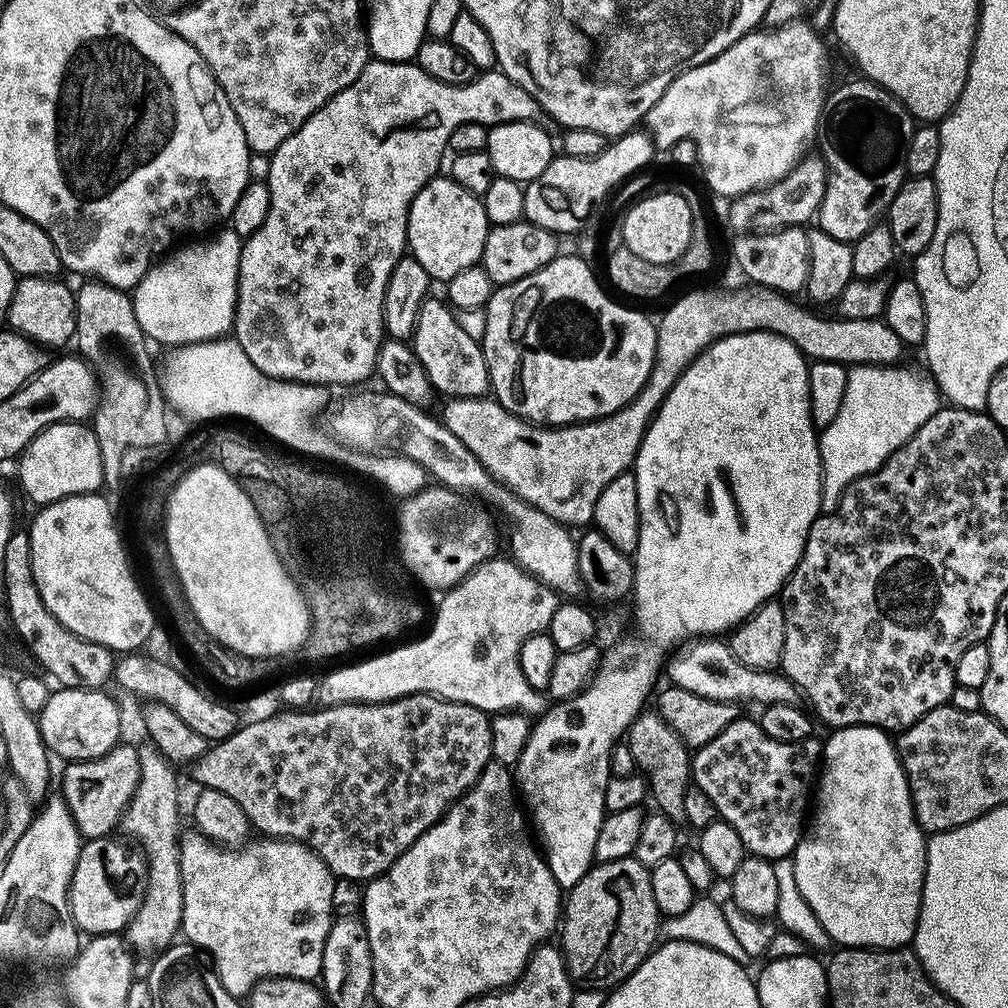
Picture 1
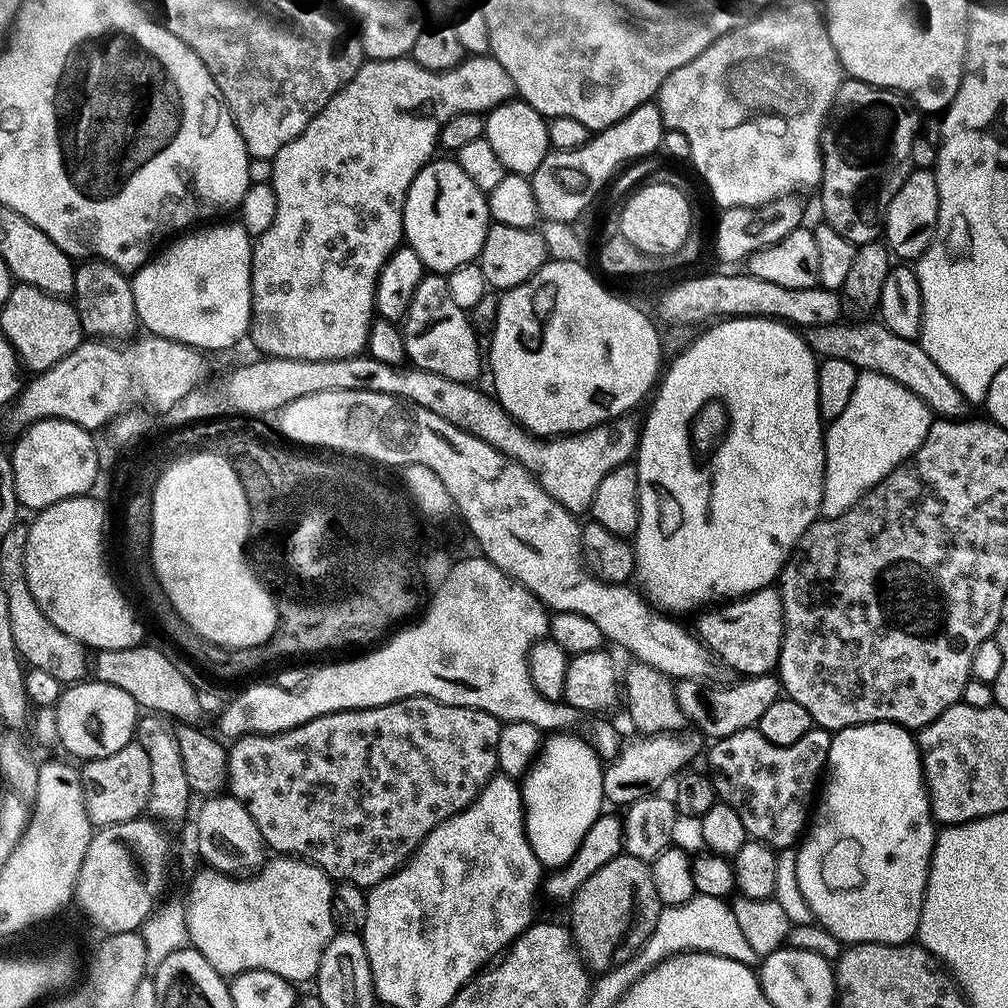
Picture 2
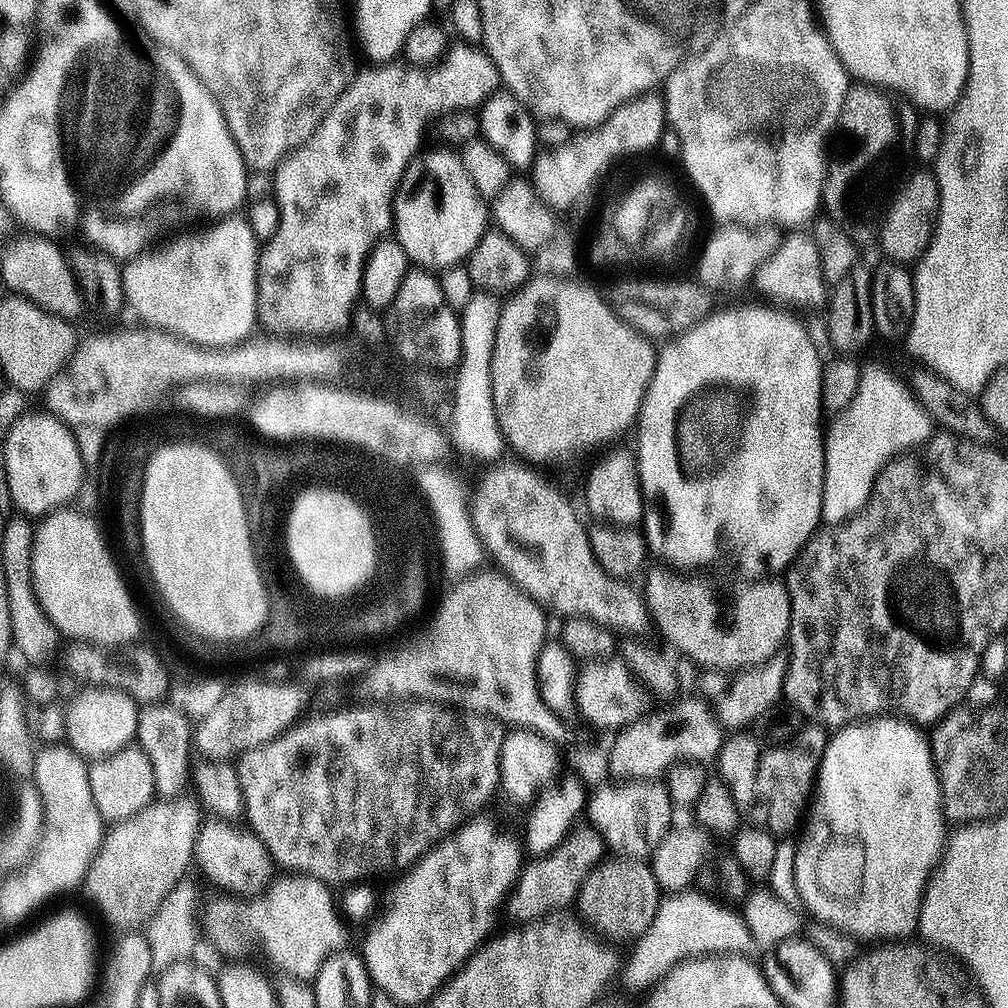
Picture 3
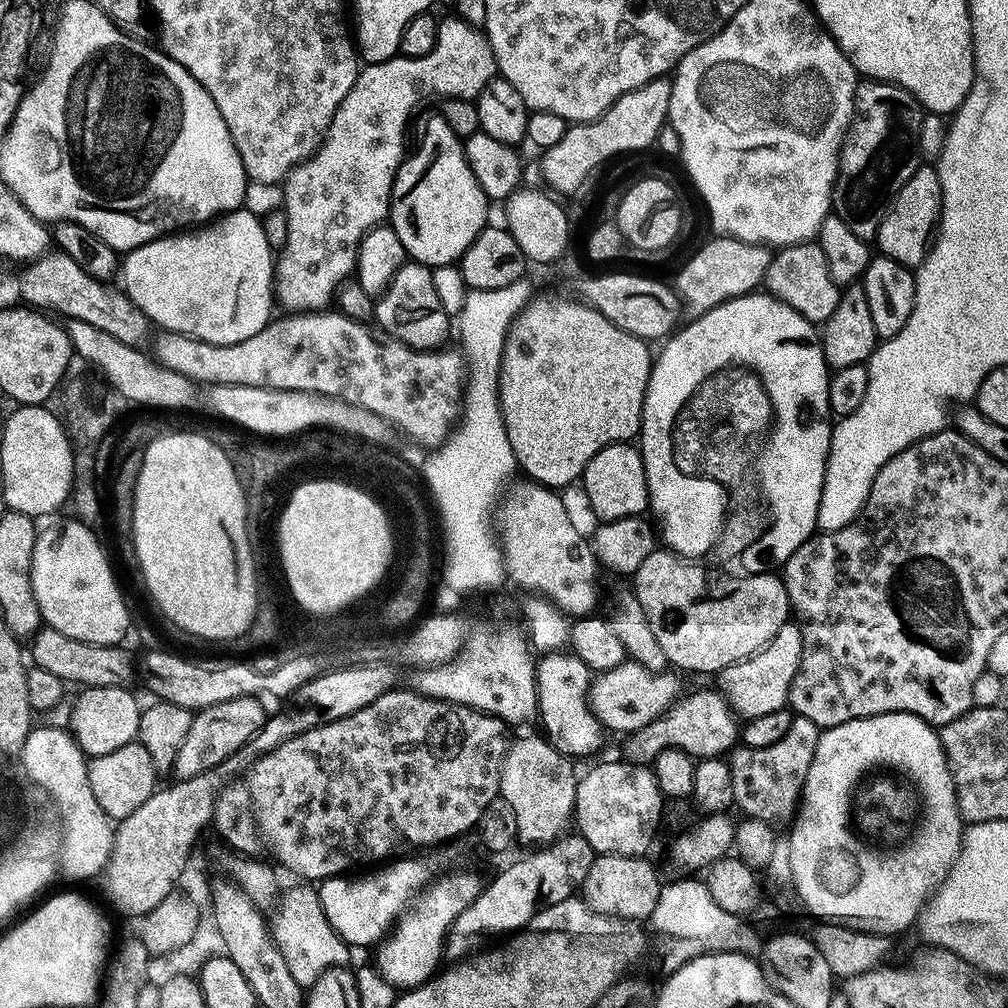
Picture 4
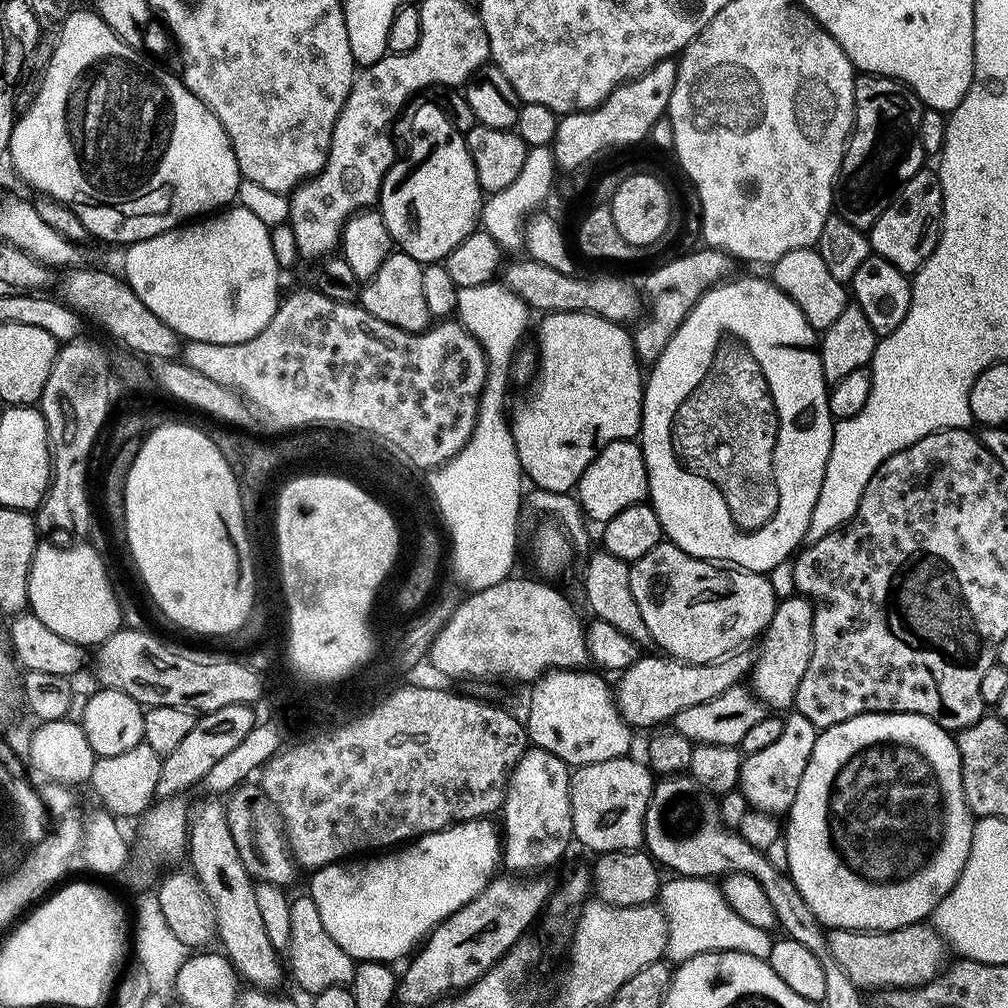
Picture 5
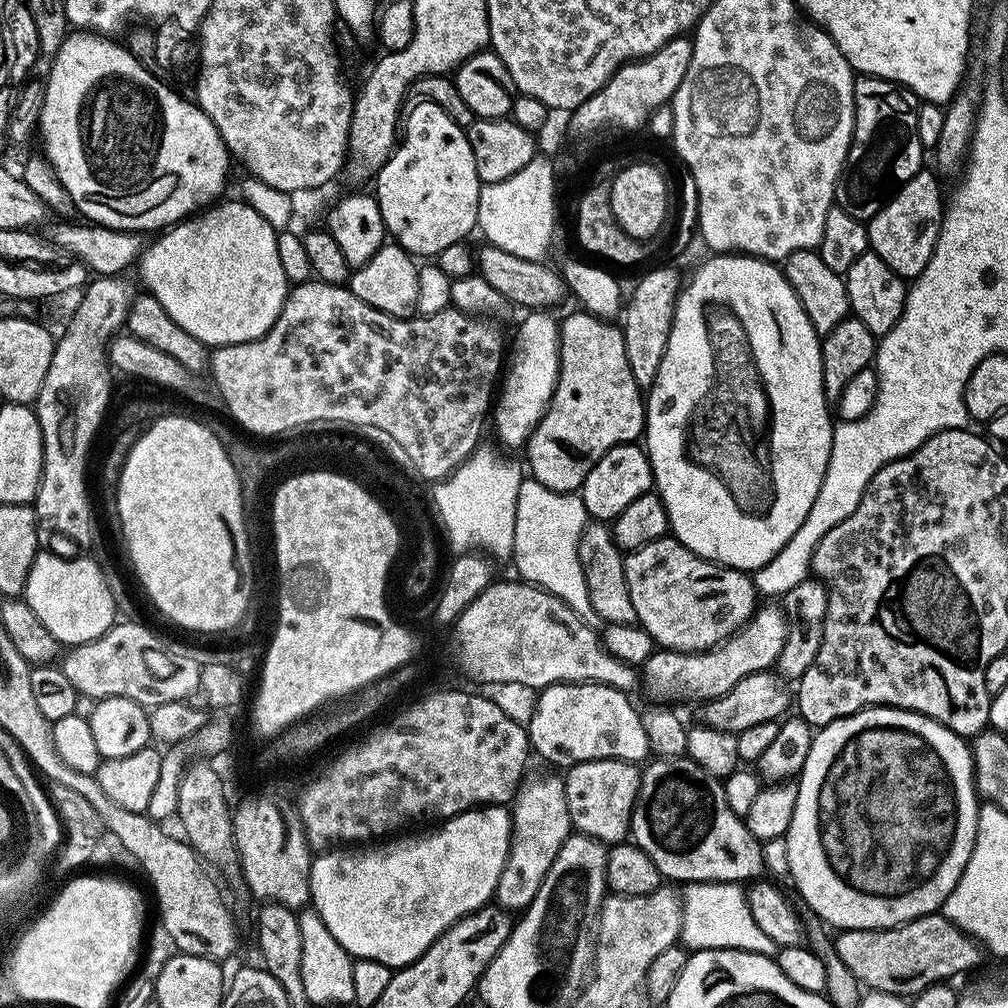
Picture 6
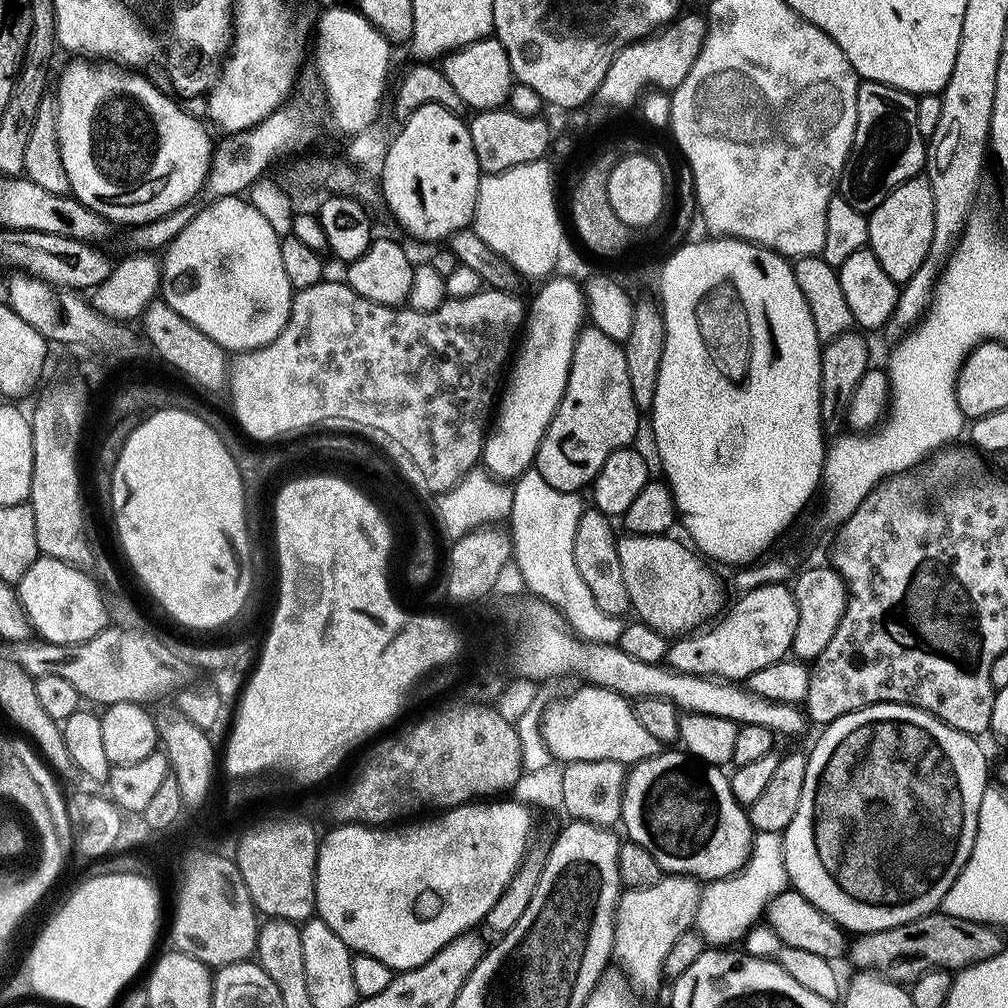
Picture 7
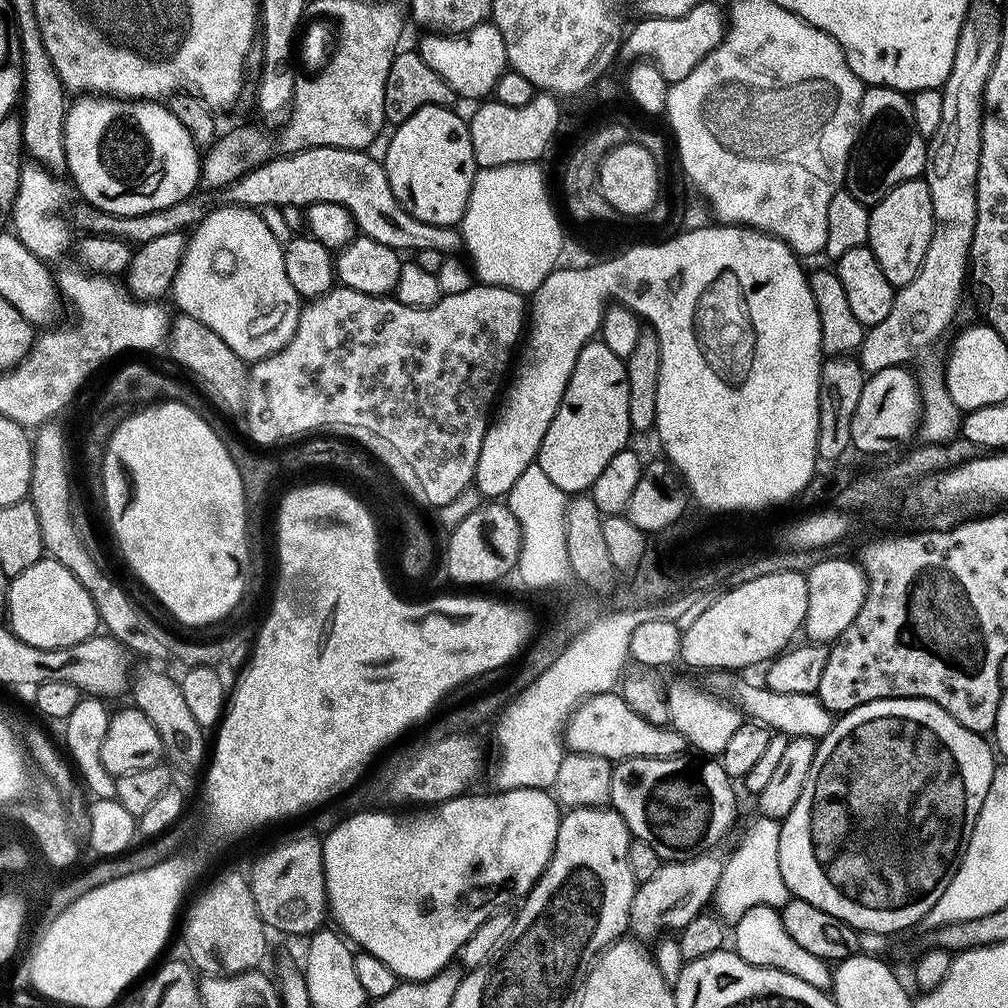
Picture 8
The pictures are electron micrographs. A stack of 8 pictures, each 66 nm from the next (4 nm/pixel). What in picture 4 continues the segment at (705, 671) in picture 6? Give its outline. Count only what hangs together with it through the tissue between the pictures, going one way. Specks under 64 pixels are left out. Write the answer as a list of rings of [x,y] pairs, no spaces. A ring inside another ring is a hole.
[[[625,658],[622,666],[614,666],[614,670],[601,672],[593,679],[588,701],[592,704],[592,713],[609,733],[631,734],[650,726],[650,722],[664,715],[681,699],[679,678],[675,671],[651,672],[635,660]]]

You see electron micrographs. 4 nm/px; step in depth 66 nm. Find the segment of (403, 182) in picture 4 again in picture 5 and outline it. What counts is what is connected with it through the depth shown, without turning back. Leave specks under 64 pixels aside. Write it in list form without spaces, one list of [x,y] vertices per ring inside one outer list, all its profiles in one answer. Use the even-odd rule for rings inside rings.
[[[439,103],[418,105],[412,116],[412,145],[409,146],[408,153],[405,156],[403,153],[384,175],[380,187],[378,211],[386,222],[386,230],[390,230],[393,245],[423,265],[442,262],[448,257],[450,250],[458,246],[458,242],[477,231],[481,223],[481,207],[482,193],[478,174],[474,174],[474,162],[464,141],[464,133],[452,125],[450,118],[446,118]]]

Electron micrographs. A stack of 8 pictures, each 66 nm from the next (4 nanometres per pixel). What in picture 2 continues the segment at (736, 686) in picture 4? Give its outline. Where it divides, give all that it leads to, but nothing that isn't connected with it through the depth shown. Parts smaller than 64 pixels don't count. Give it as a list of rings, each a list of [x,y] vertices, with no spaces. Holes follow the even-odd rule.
[[[775,675],[749,676],[737,681],[737,684],[724,682],[719,686],[702,680],[675,681],[676,700],[680,712],[689,725],[692,723],[697,728],[693,729],[701,737],[709,736],[709,741],[715,742],[747,728],[755,728],[758,718],[762,718],[762,713],[775,700],[781,699],[782,689]]]

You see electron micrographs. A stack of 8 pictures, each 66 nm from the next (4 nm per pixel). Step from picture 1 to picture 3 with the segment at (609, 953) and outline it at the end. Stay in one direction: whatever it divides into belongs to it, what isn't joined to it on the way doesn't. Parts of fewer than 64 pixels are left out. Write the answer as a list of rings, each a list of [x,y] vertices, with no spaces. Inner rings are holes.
[[[608,858],[582,882],[574,904],[580,907],[579,915],[597,936],[608,942],[632,942],[644,933],[650,922],[654,922],[661,899],[651,863],[640,858]]]

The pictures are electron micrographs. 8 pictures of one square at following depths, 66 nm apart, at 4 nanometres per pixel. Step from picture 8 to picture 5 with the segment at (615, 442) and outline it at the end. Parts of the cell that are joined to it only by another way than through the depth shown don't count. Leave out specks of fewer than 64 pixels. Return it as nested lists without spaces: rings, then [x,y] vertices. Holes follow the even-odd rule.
[[[549,312],[541,315],[540,329],[536,332],[536,344],[540,347],[540,373],[536,376],[536,385],[532,388],[532,393],[528,396],[525,404],[520,404],[510,416],[510,427],[514,446],[517,447],[518,462],[521,463],[523,475],[533,480],[535,487],[542,492],[566,492],[571,493],[576,484],[582,478],[586,466],[594,462],[596,454],[610,442],[619,440],[631,440],[639,437],[640,423],[644,417],[644,385],[646,383],[645,373],[642,365],[636,356],[636,347],[632,341],[632,332],[625,325],[615,324],[613,320],[607,320],[601,316],[594,315],[593,312]]]

